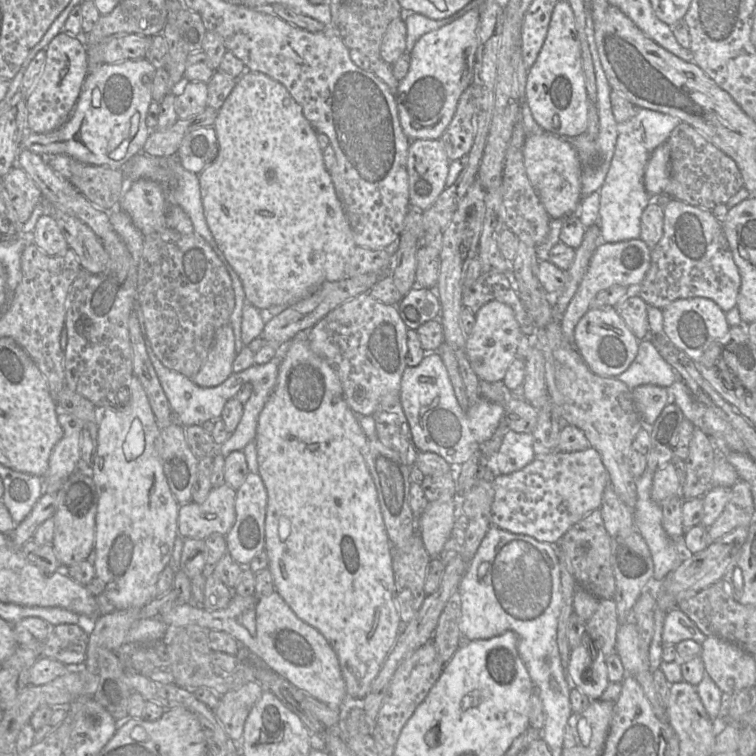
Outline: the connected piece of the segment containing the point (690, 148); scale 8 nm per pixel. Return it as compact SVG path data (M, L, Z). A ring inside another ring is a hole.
M681 121L666 142L670 148L671 167L665 193L671 198L711 211L718 204L726 204L744 187L735 161L688 123Z

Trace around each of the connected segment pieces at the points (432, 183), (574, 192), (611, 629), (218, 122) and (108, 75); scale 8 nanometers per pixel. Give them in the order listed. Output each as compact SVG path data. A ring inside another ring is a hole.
M440 139L411 140L408 159L410 205L426 210L446 188L450 159Z
M552 132L526 136L523 147L524 166L533 188L551 219L577 215L582 200L580 162L576 150L563 137Z
M599 599L597 610L585 624L585 633L591 639L597 655L601 653L606 658L615 651L618 627L614 599Z
M246 71L237 79L232 92L218 110L213 127L217 134L218 154L214 161L199 174L202 204L207 225L219 249L239 276L246 300L260 311L290 307L310 297L324 283L346 278L345 266L357 246L352 229L336 194L330 172L324 165L323 150L317 141L317 131L304 117L301 105L295 101L286 87L262 72Z
M129 59L117 63L105 63L92 69L84 83L70 118L58 129L48 133L28 131L21 142L21 149L27 149L41 156L68 155L90 165L121 169L133 156L143 151L150 134L146 116L152 99L152 82L156 68L146 59Z

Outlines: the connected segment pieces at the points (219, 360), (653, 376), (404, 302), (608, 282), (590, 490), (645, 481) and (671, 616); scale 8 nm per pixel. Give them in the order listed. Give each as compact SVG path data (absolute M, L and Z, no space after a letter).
M231 324L220 327L208 357L199 372L190 378L200 387L215 387L223 383L232 373L236 357L235 336Z
M648 338L639 341L637 356L626 371L616 378L630 389L652 384L668 388L678 375L668 364Z
M416 282L396 307L406 327L415 331L425 322L438 319L440 314L440 302L435 289L423 288Z
M640 238L616 243L600 243L566 311L560 317L561 330L566 340L574 345L575 326L590 309L591 302L599 292L613 285L628 287L629 293L635 291L649 270L650 262L651 248Z
M591 446L583 451L536 456L522 470L494 478L491 524L539 542L557 544L574 524L600 508L608 484L609 475L601 456Z
M646 468L643 474L635 481L637 501L633 509L633 519L636 530L641 534L649 547L654 566L653 578L655 581L662 581L669 572L675 570L686 558L689 557L689 555L692 554L689 554L684 544L683 537L680 540L673 540L666 534L662 526L661 505L651 498L651 487L654 473L654 471L650 471Z
M678 608L666 613L662 631L663 648L668 645L676 646L684 640L693 640L702 645L706 638L695 623Z

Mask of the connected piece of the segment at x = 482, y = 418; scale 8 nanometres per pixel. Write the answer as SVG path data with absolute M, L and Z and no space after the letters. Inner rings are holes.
M426 351L417 366L406 366L401 378L400 401L416 449L441 456L452 469L460 469L479 450L481 444L493 436L505 414L502 404L482 397L468 410L463 410L457 402L448 371L437 351Z

